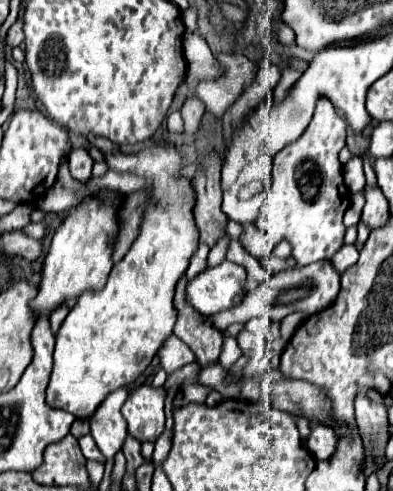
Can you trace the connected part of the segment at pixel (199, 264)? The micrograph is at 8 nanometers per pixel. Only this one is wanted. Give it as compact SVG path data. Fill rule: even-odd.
M198 244L196 252L190 258L190 266L188 266L188 270L185 272L185 276L189 281L198 276L206 268L206 256L208 256L208 252L210 252L208 246Z

